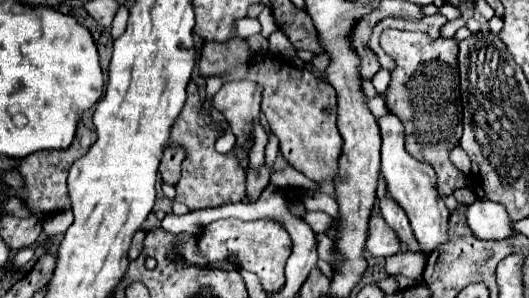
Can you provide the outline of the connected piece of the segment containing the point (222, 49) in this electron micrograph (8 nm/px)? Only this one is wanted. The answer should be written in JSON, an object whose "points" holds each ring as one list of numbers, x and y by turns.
{"points":[[243,38,205,42,199,50,199,72,203,78,219,76,223,82,251,80,263,86,261,110,271,126,271,132,279,138,279,150,285,160,313,182,335,178,343,140,337,130,337,94,333,86,317,82,309,70,293,64,269,64,269,58,253,52]]}

